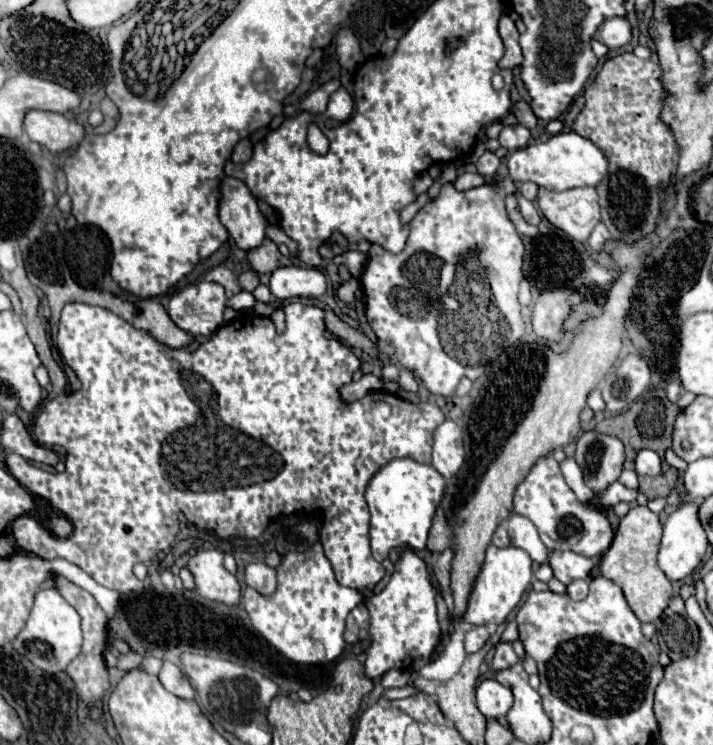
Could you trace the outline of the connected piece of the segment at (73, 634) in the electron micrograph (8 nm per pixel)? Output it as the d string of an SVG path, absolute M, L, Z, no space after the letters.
M56 588L40 590L34 598L34 606L24 628L14 638L14 650L22 654L26 660L30 660L36 668L48 674L58 674L78 656L80 648L82 648L82 630L78 612L58 594Z

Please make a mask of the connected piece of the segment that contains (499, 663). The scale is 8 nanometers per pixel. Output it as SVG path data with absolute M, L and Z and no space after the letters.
M498 642L496 650L494 650L494 658L492 658L492 668L498 672L498 670L514 664L514 660L518 660L518 656L514 654L512 644L510 642Z

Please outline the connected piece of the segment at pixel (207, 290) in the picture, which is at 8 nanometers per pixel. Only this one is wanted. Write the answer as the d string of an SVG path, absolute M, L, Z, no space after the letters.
M198 282L172 294L168 304L170 318L188 334L212 336L222 324L226 308L224 288L216 282Z

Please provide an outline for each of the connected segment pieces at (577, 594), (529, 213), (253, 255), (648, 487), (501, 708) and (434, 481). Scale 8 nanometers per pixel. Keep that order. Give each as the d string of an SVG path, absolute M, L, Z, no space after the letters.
M574 580L568 586L568 596L574 600L584 600L586 594L588 594L588 582L586 580Z
M518 196L518 204L520 204L520 212L522 212L522 216L526 218L526 222L528 222L528 224L540 224L542 216L538 214L538 210L534 208L534 204L532 204L530 200L526 200L526 198Z
M264 240L260 248L256 250L250 250L248 252L248 260L252 264L252 268L262 274L262 276L268 276L270 272L274 272L278 266L288 266L290 260L284 258L278 250L278 246L272 242L272 240Z
M662 462L662 472L654 478L650 476L640 476L640 488L638 492L642 492L648 500L654 500L654 498L666 498L670 494L670 490L674 488L678 480L678 470L668 466L666 462Z
M482 680L476 688L476 706L486 718L504 716L510 710L512 702L512 692L506 686L498 684L498 680Z
M394 458L388 464L384 464L368 482L366 486L366 502L370 508L370 548L378 562L388 558L390 548L404 548L410 546L414 550L422 550L426 546L428 530L432 524L432 516L442 500L444 494L444 478L438 470L434 470L430 464L420 464L412 458Z

